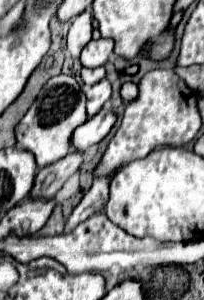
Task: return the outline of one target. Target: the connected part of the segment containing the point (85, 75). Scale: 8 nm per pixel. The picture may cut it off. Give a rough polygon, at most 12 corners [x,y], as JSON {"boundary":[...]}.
{"boundary":[[104,67],[82,69],[82,81],[94,85],[106,75]]}

